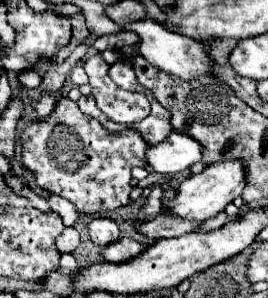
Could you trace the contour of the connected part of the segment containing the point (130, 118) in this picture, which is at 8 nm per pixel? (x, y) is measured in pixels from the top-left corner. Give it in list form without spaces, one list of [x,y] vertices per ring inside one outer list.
[[[96,53],[84,61],[84,71],[90,77],[92,95],[98,109],[116,123],[132,125],[150,115],[150,103],[146,95],[120,89],[108,75],[110,65]]]

